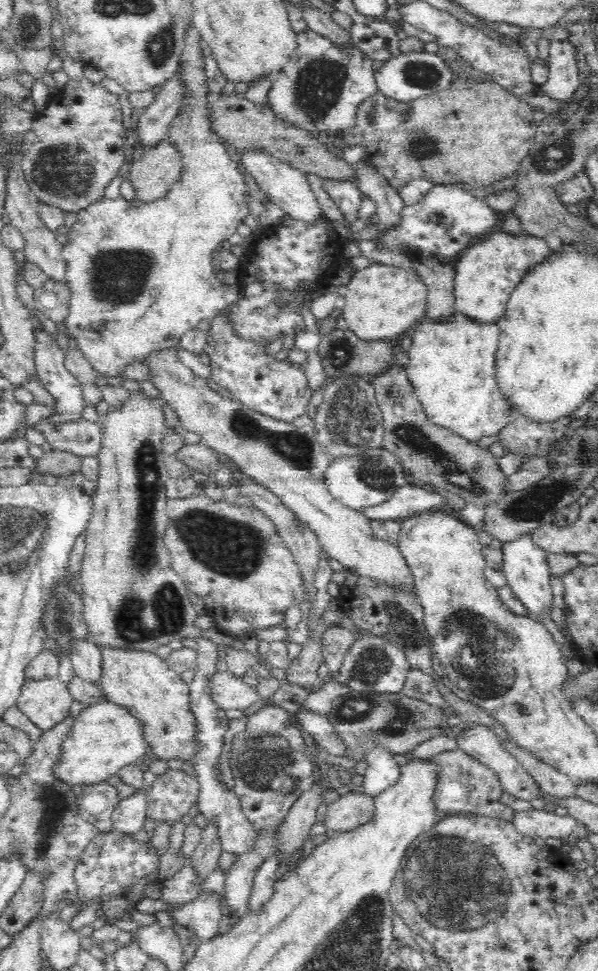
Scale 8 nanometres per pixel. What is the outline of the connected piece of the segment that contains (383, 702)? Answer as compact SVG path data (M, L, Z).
M350 691L348 694L337 696L331 702L330 720L336 727L340 737L348 745L348 756L362 764L365 753L374 746L382 745L394 754L411 755L416 746L434 738L443 736L446 731L447 717L444 709L429 704L424 700L409 698L403 693L400 694L362 694L361 692Z

